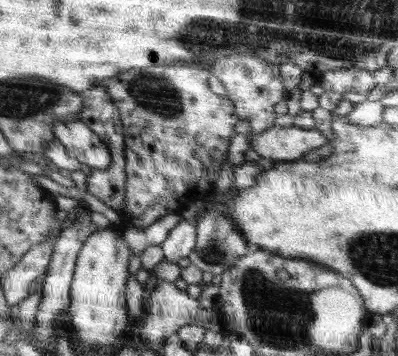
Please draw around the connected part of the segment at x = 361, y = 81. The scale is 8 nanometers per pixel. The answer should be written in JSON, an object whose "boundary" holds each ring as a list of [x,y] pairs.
{"boundary":[[[358,68],[328,71],[322,76],[322,88],[341,95],[350,91],[367,95],[375,85],[372,73]]]}

